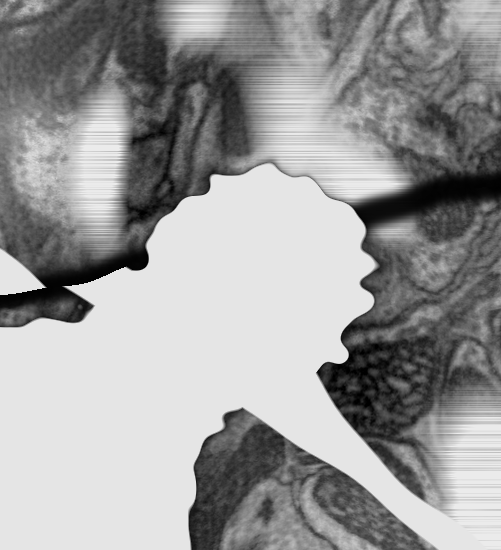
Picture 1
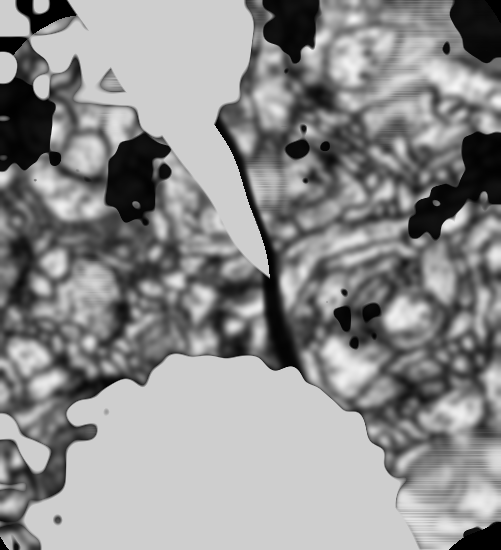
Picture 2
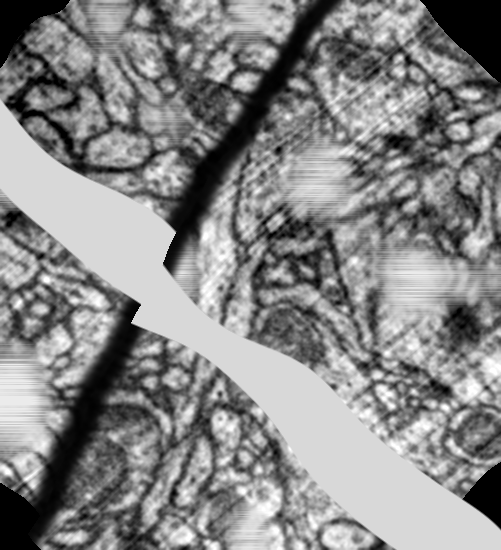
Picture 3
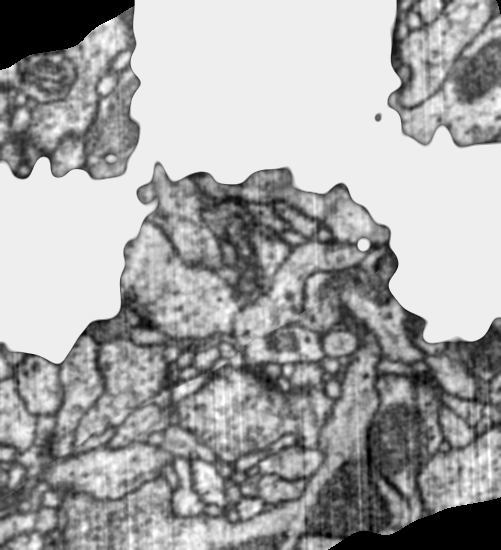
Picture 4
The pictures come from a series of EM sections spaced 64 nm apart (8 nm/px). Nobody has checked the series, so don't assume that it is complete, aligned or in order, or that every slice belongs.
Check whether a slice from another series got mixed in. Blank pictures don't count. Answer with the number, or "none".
1

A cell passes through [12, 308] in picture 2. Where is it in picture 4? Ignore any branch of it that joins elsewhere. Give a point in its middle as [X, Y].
[247, 509]

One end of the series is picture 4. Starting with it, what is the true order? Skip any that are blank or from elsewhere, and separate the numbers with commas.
4, 3, 2

